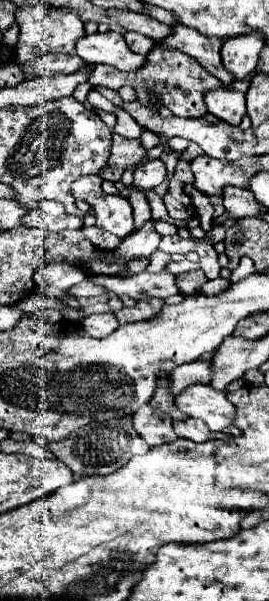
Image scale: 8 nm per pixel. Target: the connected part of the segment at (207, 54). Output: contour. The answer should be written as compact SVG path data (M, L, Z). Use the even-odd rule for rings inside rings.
M172 25L172 33L162 41L162 47L166 49L178 49L190 57L194 57L208 73L218 77L224 85L232 83L234 77L222 67L220 61L220 39L206 39L204 35L198 35L198 31L182 27L182 25Z

